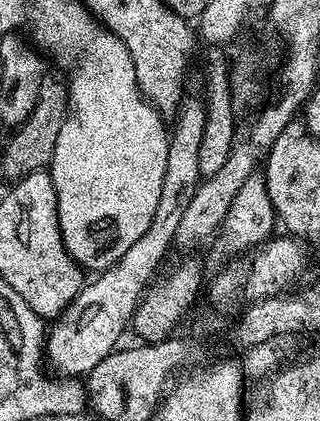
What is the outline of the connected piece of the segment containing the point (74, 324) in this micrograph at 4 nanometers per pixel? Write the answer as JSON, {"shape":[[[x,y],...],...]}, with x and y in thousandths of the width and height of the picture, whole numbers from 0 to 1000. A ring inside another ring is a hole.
{"shape":[[[581,228],[547,271],[544,297],[534,297],[528,316],[509,454],[497,454],[497,485],[484,489],[484,511],[472,511],[472,539],[459,539],[459,549],[447,549],[447,558],[409,577],[384,615],[363,620],[341,639],[306,646],[294,656],[303,660],[294,667],[288,660],[256,684],[253,698],[191,741],[191,751],[150,774],[141,838],[150,874],[169,888],[238,898],[278,888],[341,838],[369,827],[366,808],[388,796],[391,781],[397,791],[406,779],[441,701],[481,665],[478,646],[491,627],[525,606],[528,589],[544,589],[547,549],[631,423],[622,406],[622,340],[647,292],[644,257],[634,240],[628,245],[609,230]]]}

